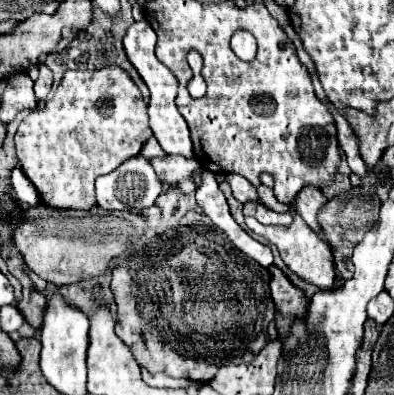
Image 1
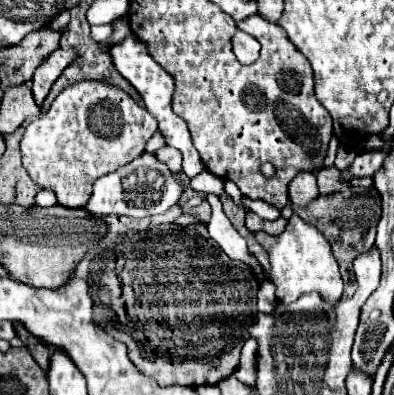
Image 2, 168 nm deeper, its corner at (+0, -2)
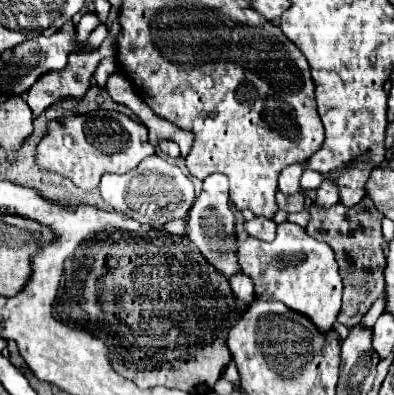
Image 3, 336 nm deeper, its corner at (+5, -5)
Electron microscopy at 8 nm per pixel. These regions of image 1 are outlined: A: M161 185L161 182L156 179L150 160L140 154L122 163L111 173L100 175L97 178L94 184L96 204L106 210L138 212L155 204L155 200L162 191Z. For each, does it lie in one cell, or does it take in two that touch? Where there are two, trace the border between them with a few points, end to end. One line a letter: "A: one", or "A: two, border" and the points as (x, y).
A: one

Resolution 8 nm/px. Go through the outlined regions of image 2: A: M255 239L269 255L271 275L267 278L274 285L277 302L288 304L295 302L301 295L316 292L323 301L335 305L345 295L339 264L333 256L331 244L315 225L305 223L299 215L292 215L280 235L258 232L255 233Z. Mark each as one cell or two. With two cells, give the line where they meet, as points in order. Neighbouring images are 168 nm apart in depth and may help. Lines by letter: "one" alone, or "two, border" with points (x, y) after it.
A: one

